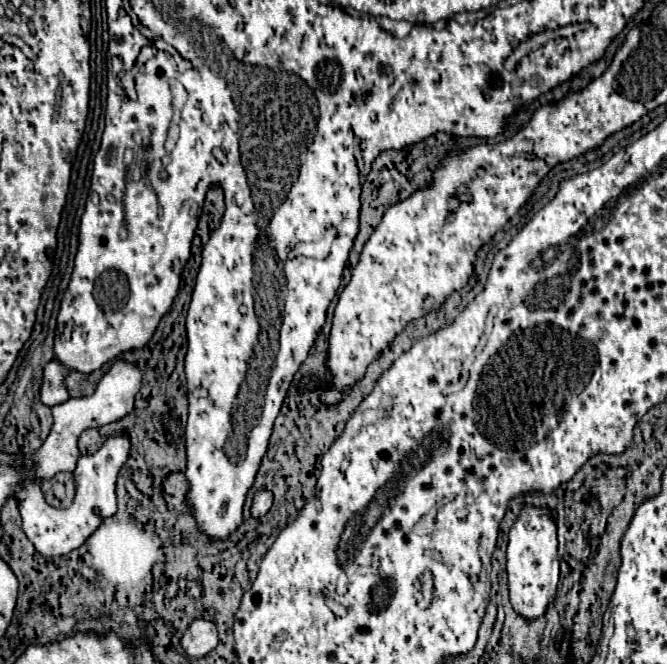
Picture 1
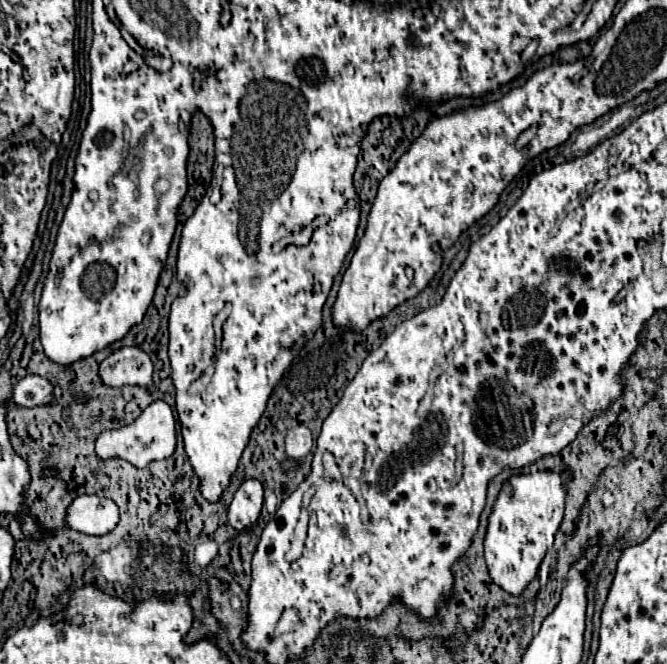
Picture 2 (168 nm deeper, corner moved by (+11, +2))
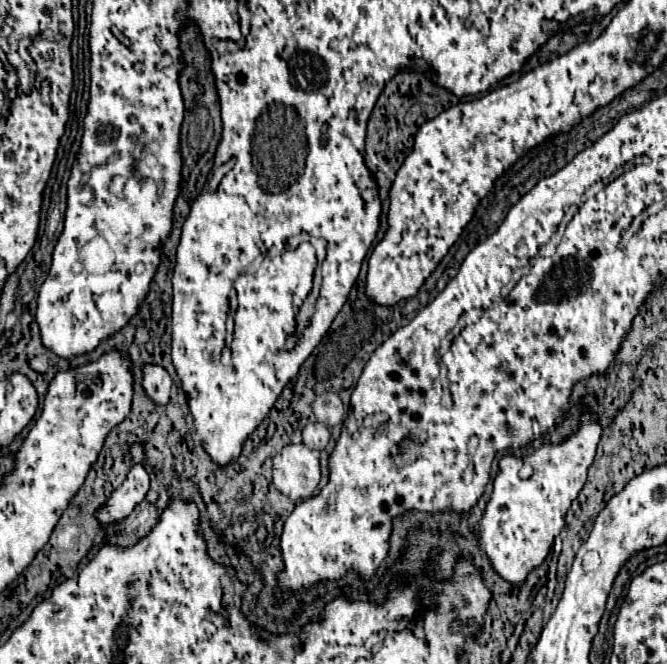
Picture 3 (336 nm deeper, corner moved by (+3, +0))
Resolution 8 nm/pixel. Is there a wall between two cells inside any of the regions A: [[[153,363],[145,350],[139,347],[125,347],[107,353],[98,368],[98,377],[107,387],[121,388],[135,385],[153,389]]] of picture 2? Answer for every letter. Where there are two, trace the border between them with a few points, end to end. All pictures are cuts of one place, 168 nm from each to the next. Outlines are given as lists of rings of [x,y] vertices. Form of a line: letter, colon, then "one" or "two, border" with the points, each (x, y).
A: one

